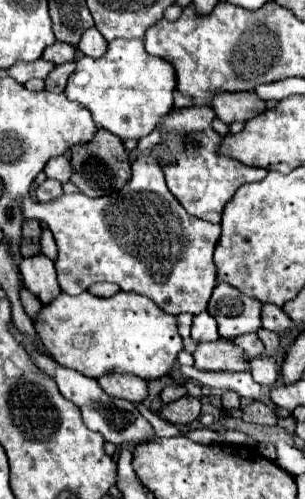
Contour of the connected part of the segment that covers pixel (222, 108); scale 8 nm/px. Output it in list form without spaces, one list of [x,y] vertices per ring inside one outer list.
[[[217,92],[213,94],[211,108],[215,116],[225,122],[247,122],[249,118],[261,114],[267,104],[255,98],[253,92]]]

